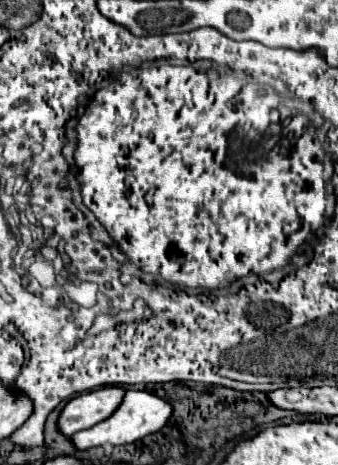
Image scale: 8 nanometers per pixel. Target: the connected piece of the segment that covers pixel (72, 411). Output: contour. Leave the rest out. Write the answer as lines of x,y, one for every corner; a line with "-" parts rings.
106,386
68,400
68,404
60,410
56,422
60,434
70,438
72,434
106,420
118,408
122,396
124,396
122,388

